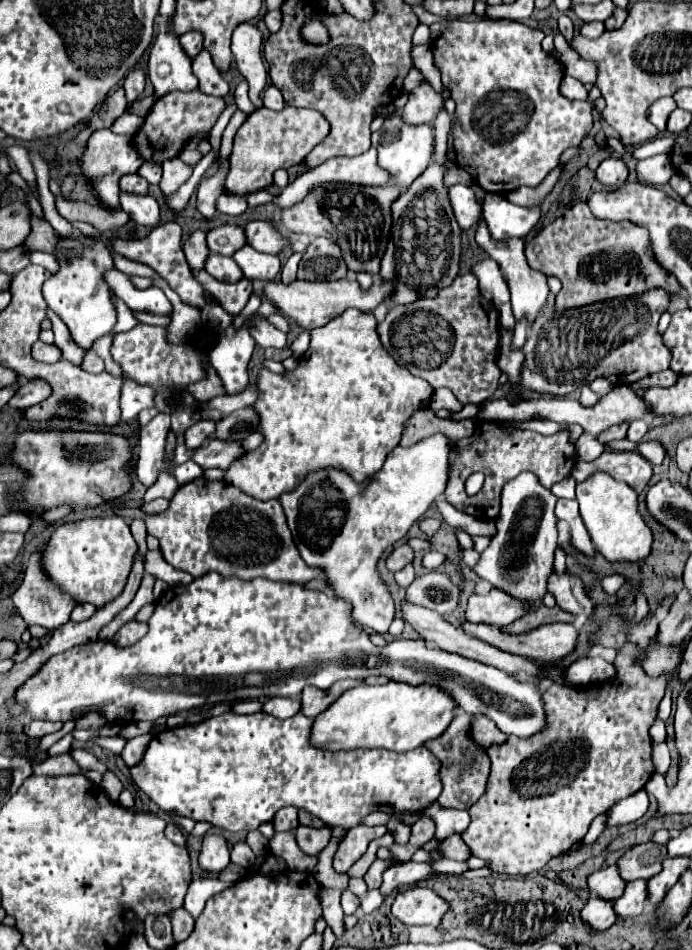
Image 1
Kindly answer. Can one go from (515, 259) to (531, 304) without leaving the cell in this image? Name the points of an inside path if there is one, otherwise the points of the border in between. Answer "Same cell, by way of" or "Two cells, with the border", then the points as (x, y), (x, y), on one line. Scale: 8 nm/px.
Same cell, by way of (526, 281)

